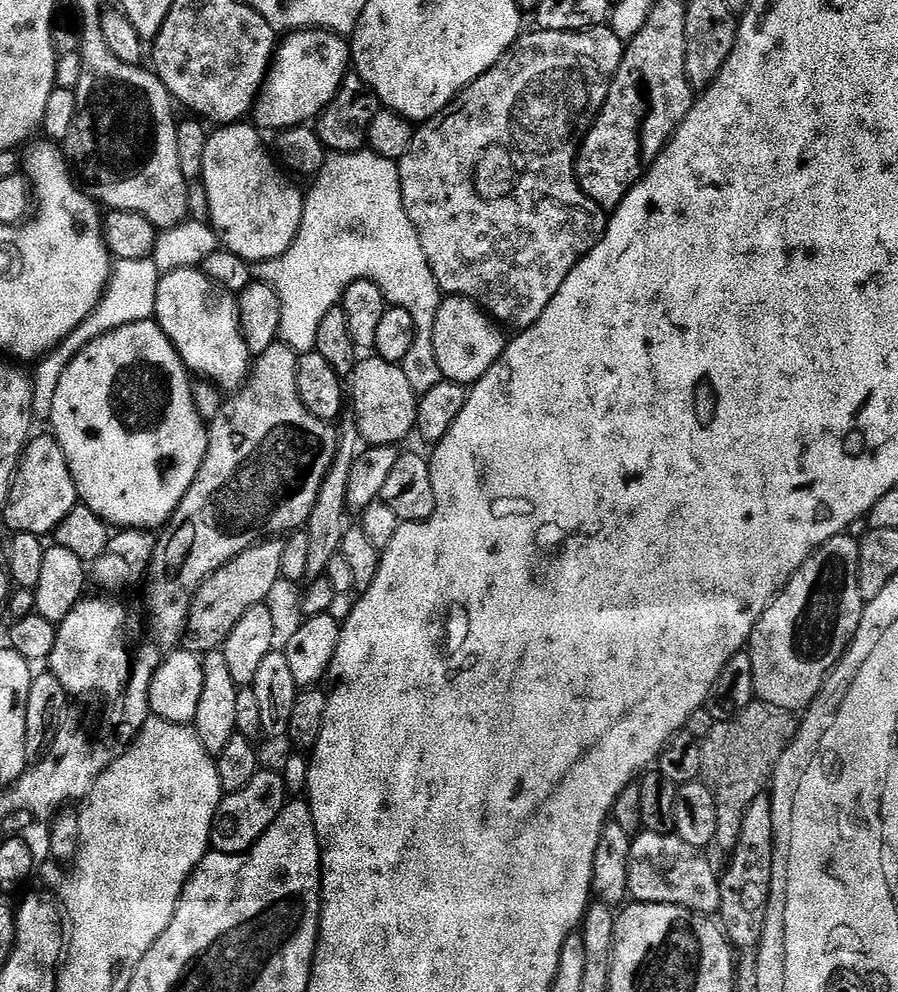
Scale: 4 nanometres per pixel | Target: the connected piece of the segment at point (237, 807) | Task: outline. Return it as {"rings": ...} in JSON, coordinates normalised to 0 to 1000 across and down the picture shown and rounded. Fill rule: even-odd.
{"rings":[[[292,776],[283,780],[282,786],[273,794],[255,798],[246,805],[236,830],[235,854],[253,863],[267,863],[276,859],[292,845],[292,841],[301,837],[305,825],[314,821],[321,805],[322,800],[311,777]]]}

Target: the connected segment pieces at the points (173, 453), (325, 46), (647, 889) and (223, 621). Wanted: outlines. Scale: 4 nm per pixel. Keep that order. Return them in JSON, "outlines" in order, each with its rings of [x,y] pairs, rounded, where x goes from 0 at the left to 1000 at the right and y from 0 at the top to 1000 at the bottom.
{"outlines":[[[[173,322],[149,325],[145,329],[136,329],[96,349],[78,369],[73,369],[73,377],[69,377],[69,385],[65,385],[65,393],[60,396],[60,413],[56,420],[57,434],[73,458],[73,466],[78,470],[78,478],[85,487],[86,501],[115,522],[117,528],[128,530],[134,534],[178,534],[190,524],[196,512],[203,506],[207,494],[216,486],[232,453],[232,427],[223,419],[214,400],[214,384],[205,363],[197,357],[189,341],[178,332]]],[[[336,28],[322,31],[317,36],[321,37],[311,41],[307,55],[303,58],[303,67],[294,78],[294,85],[283,106],[283,118],[285,117],[286,121],[284,124],[294,131],[320,131],[351,122],[356,114],[367,107],[381,87],[383,78],[390,73],[390,44],[382,35],[360,28]]],[[[720,837],[714,838],[714,843],[709,842],[704,849],[704,856],[702,857],[702,877],[699,878],[699,901],[705,908],[714,911],[749,911],[756,915],[766,915],[771,919],[778,919],[781,921],[797,921],[802,918],[802,883],[800,879],[793,876],[791,868],[784,864],[785,860],[781,856],[768,853],[764,848],[758,847],[753,841],[746,843],[738,843],[732,839],[723,839]]],[[[307,542],[284,548],[227,583],[212,611],[209,631],[203,642],[204,656],[226,659],[248,654],[252,643],[256,643],[256,635],[265,631],[274,615],[295,608],[307,588],[313,588],[315,553],[315,547]]]]}

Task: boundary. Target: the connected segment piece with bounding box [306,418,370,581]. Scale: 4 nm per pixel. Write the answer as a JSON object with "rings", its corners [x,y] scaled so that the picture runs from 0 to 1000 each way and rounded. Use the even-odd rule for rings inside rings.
{"rings":[[[383,421],[376,427],[378,440],[374,446],[374,461],[363,478],[359,488],[359,494],[354,496],[354,502],[350,508],[350,514],[345,514],[345,522],[341,529],[341,535],[345,542],[345,554],[341,558],[341,582],[344,586],[353,585],[362,580],[367,571],[367,566],[379,559],[381,542],[390,531],[390,513],[388,510],[388,495],[390,494],[390,470],[403,462],[403,458],[412,449],[408,442],[399,433],[395,422]]]}

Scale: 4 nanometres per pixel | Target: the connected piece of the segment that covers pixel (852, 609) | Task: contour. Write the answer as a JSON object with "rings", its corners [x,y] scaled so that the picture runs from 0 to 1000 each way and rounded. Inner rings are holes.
{"rings":[[[952,539],[924,542],[924,546],[901,560],[878,585],[878,590],[870,595],[869,600],[860,606],[860,610],[846,620],[832,654],[840,671],[840,696],[845,709],[871,712],[871,716],[891,720],[912,701],[913,694],[930,675],[931,669],[948,653],[960,626],[964,607],[960,603],[960,595],[955,595],[957,561],[958,545]]]}

